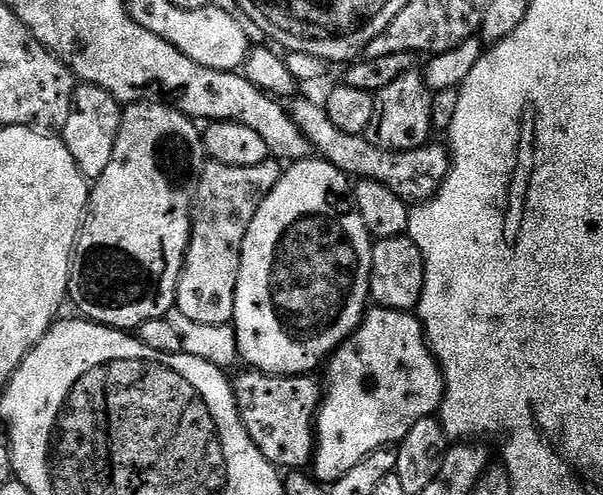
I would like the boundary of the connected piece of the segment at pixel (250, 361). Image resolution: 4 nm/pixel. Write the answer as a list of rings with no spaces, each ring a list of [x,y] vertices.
[[[306,159],[292,162],[282,172],[279,183],[263,199],[259,211],[255,211],[255,219],[251,219],[251,227],[247,227],[247,235],[243,239],[243,251],[241,252],[241,266],[239,267],[239,279],[235,287],[235,311],[233,312],[232,326],[239,339],[240,360],[246,361],[249,369],[257,369],[260,373],[274,373],[284,377],[299,377],[312,374],[326,364],[333,352],[349,339],[361,325],[361,319],[367,312],[370,304],[369,280],[371,279],[371,255],[373,254],[374,238],[369,236],[367,227],[363,223],[363,215],[359,215],[357,204],[353,201],[351,181],[344,173],[340,173],[336,167],[324,159]]]

